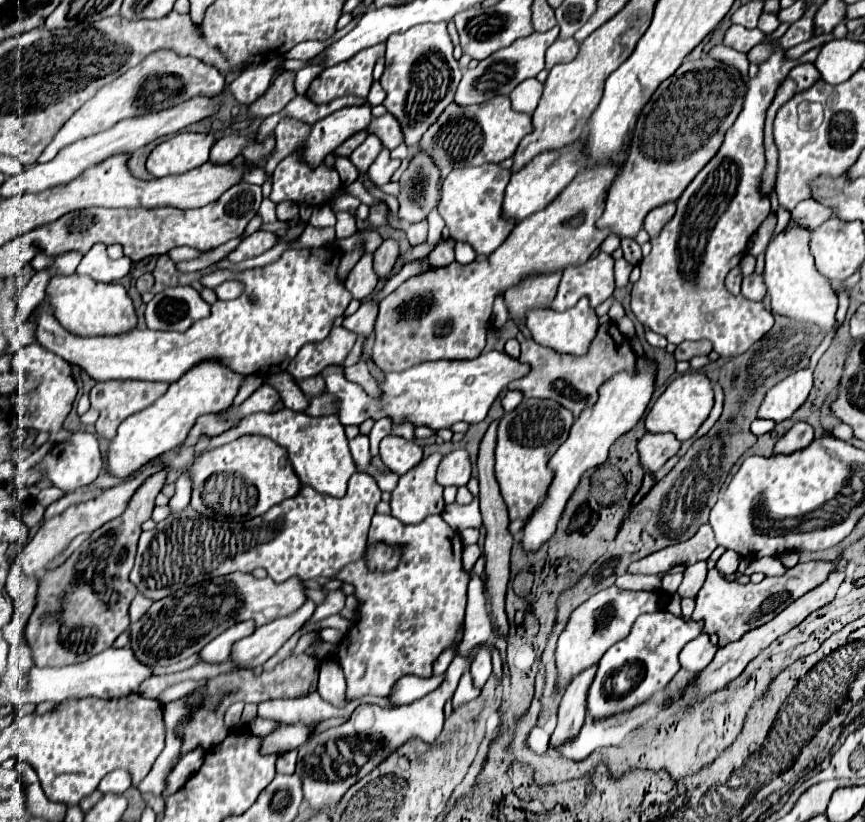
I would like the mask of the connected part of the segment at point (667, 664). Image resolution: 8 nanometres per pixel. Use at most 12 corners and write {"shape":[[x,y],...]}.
{"shape":[[637,617],[599,661],[593,719],[633,709],[681,669],[701,623]]}

